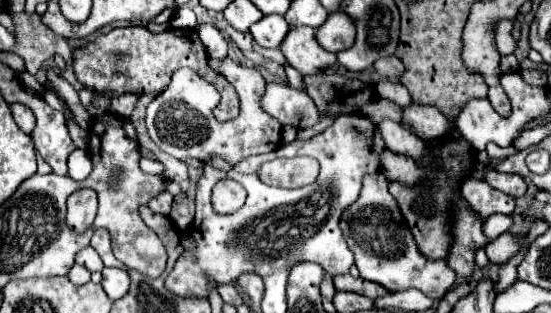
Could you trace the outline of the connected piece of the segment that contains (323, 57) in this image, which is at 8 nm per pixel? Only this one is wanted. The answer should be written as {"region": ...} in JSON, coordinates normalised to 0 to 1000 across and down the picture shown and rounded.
{"region":[[[526,89],[523,115],[508,147],[512,173],[519,179],[523,204],[537,217],[544,236],[577,236],[610,204],[610,173],[588,160],[570,115],[570,96],[552,89]]]}

